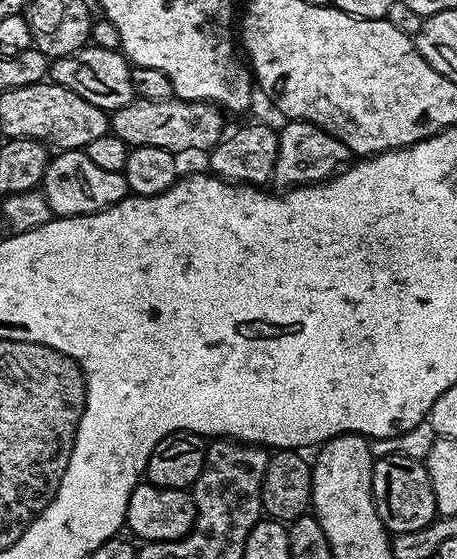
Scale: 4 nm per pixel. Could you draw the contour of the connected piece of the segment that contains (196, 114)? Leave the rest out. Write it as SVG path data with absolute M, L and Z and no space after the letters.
M172 96L167 101L133 99L125 107L114 110L109 117L109 131L128 147L148 145L165 147L165 151L182 155L194 149L210 151L225 136L224 114L216 106L205 101L181 101Z

